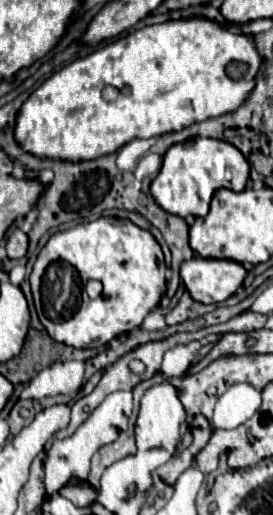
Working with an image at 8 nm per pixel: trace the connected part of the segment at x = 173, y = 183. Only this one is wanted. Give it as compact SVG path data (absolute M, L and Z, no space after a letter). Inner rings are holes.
M191 138L187 142L171 146L163 156L163 166L151 184L151 196L169 214L175 216L205 216L209 212L215 190L229 188L243 192L249 182L251 164L247 158L229 142L215 138Z

